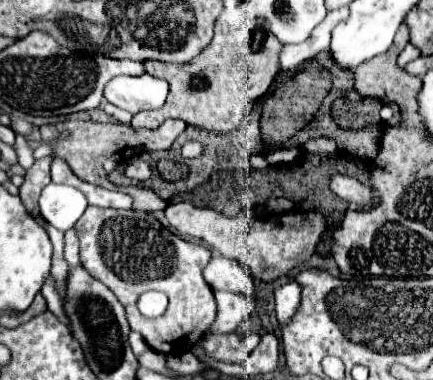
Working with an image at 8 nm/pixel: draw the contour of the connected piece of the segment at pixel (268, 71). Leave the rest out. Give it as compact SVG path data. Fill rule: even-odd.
M249 25L249 29L215 29L211 43L189 63L161 63L143 61L149 75L161 77L169 83L165 107L157 111L143 111L131 119L135 129L157 129L165 119L181 119L191 127L211 133L227 133L239 127L249 105L267 93L271 81L279 73L279 51L283 45L271 37L269 31Z

